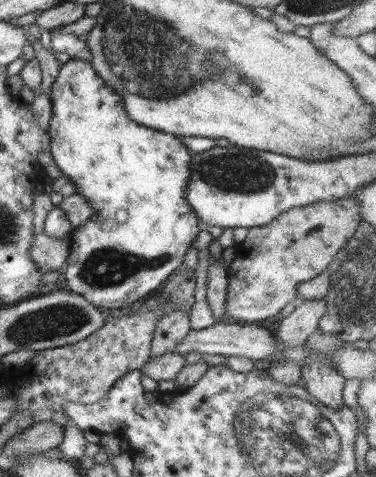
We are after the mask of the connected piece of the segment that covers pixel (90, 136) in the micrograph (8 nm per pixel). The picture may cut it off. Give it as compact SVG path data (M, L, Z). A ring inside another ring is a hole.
M85 55L69 59L61 65L49 97L52 113L47 131L51 159L62 176L75 183L76 192L73 193L79 193L94 211L89 221L69 232L70 250L63 274L65 284L69 291L83 297L94 307L129 308L132 302L141 296L147 297L179 268L202 228L185 199L189 160L193 155L177 135L129 120L121 97L97 77ZM119 210L125 212L123 222L115 218Z

